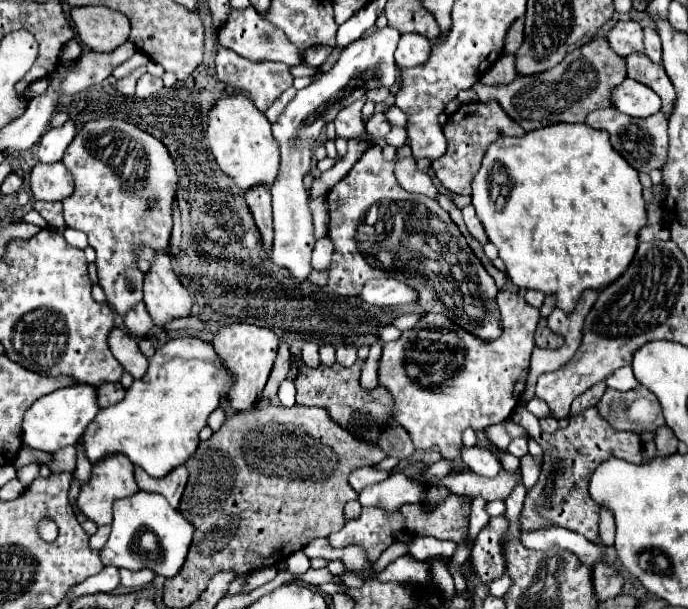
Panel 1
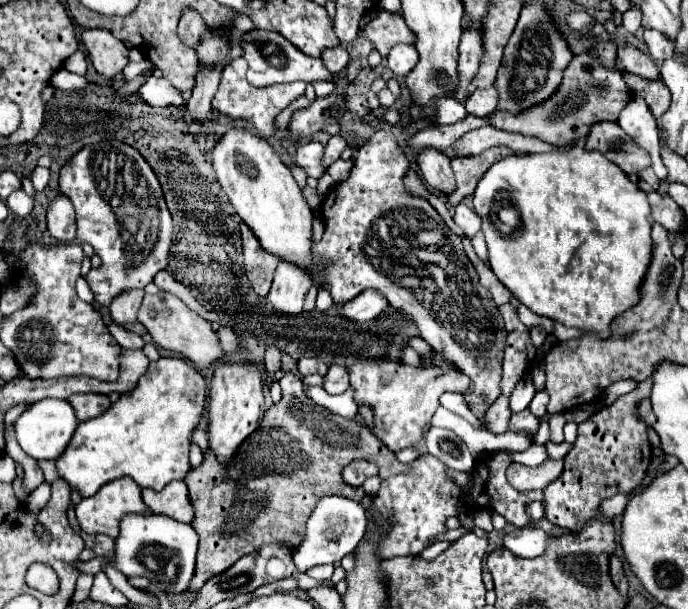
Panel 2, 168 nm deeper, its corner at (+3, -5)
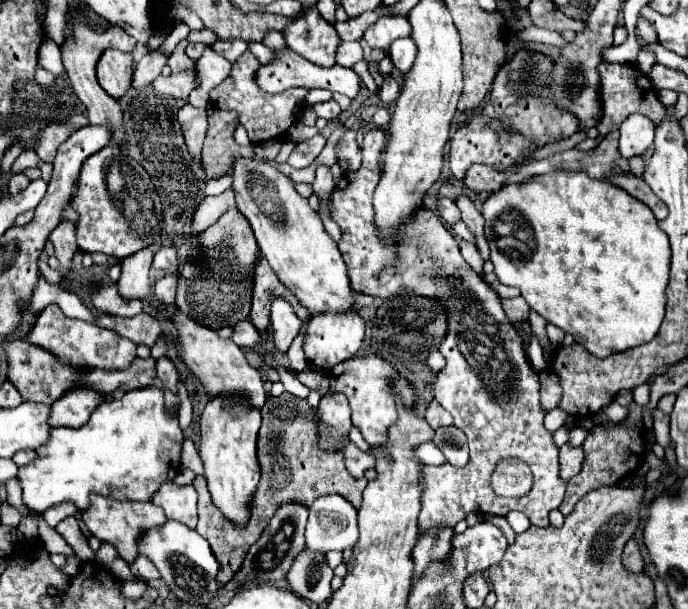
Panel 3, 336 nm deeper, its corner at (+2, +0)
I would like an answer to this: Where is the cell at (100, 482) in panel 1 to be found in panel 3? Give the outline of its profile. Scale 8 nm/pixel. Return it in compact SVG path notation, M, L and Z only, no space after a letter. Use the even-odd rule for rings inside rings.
M90 495L90 507L82 513L82 521L94 537L114 545L118 549L120 557L130 563L138 555L138 551L136 551L138 535L144 529L160 527L166 521L166 515L154 503L118 503L118 499L106 499L102 495Z

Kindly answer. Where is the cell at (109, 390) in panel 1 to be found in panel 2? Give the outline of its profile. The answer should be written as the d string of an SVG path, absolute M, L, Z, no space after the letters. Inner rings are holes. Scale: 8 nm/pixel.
M75 394L75 396L69 396L67 402L73 406L79 422L99 416L101 412L105 412L111 406L109 398L103 394Z

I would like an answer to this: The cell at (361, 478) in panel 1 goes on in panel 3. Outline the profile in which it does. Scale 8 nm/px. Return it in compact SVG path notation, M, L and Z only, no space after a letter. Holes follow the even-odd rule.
M350 443L344 449L344 457L346 457L346 469L352 477L364 477L364 471L370 467L376 467L376 459L372 453L364 453L360 451L354 443Z

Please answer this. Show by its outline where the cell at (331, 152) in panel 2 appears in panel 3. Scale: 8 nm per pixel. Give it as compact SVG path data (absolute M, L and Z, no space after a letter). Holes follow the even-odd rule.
M318 165L318 169L316 169L316 179L314 179L312 187L314 187L314 193L320 197L322 205L330 211L330 207L328 207L328 197L330 197L332 189L334 189L334 177L332 177L332 171L330 171L328 165Z

